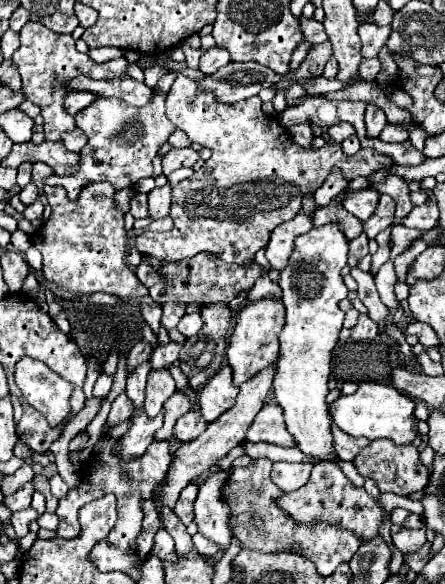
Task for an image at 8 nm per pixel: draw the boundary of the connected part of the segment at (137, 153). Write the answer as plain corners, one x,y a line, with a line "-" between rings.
156,89
150,103
144,107
132,107
120,99
108,99
108,97
98,97
96,101
92,101
74,117
76,127
80,127
88,137
88,143
80,149
78,169
62,177
52,173
50,177
44,179
44,185
64,187
68,199
76,201
80,191
90,183
108,181
116,191
120,191
136,185
144,177
150,177
152,161
158,149
176,131
176,125
166,117
164,101
166,93

